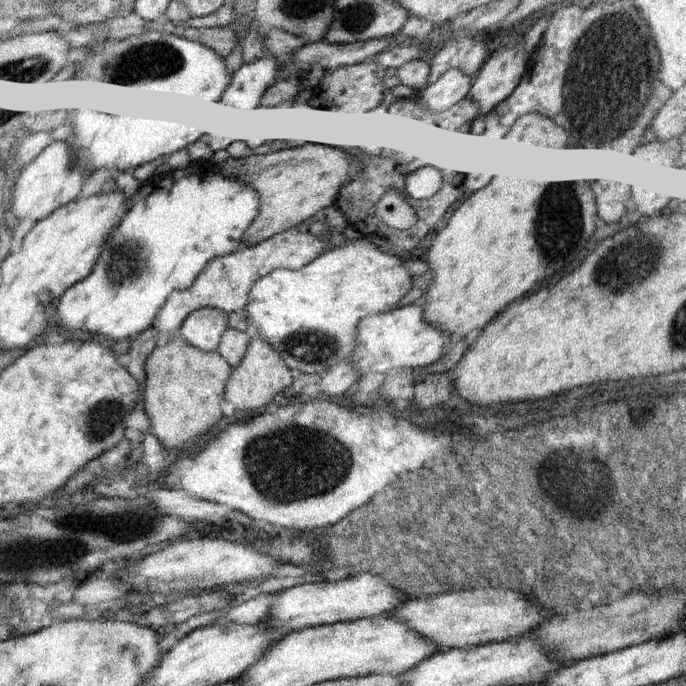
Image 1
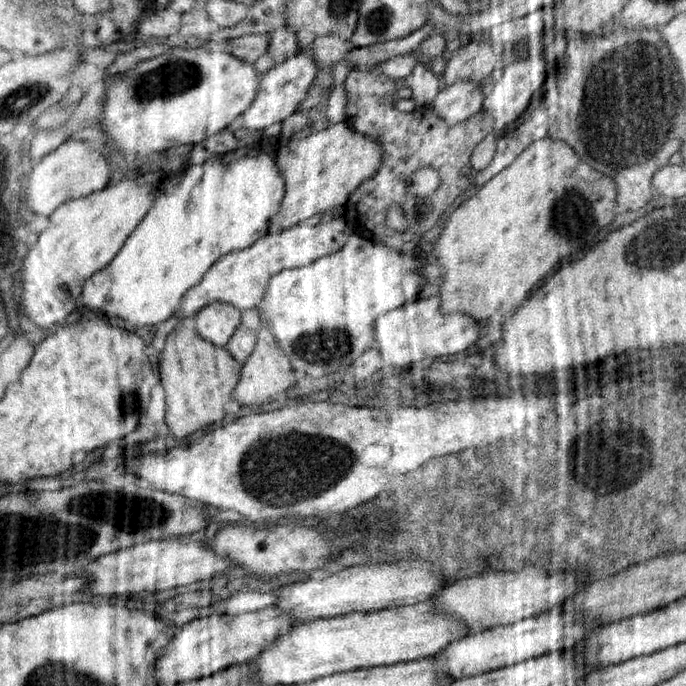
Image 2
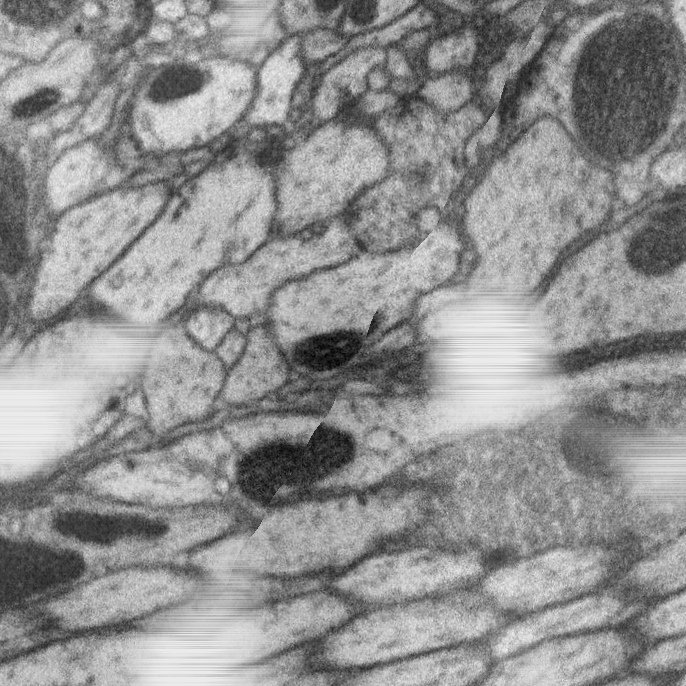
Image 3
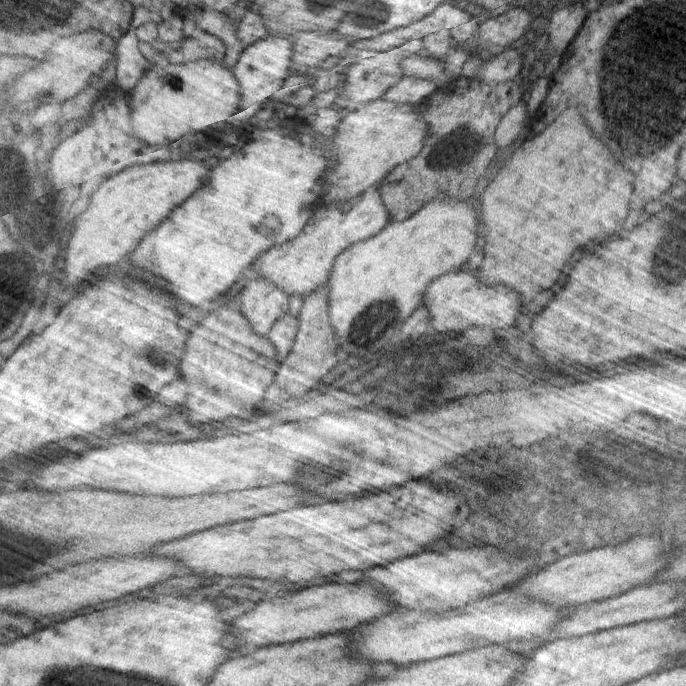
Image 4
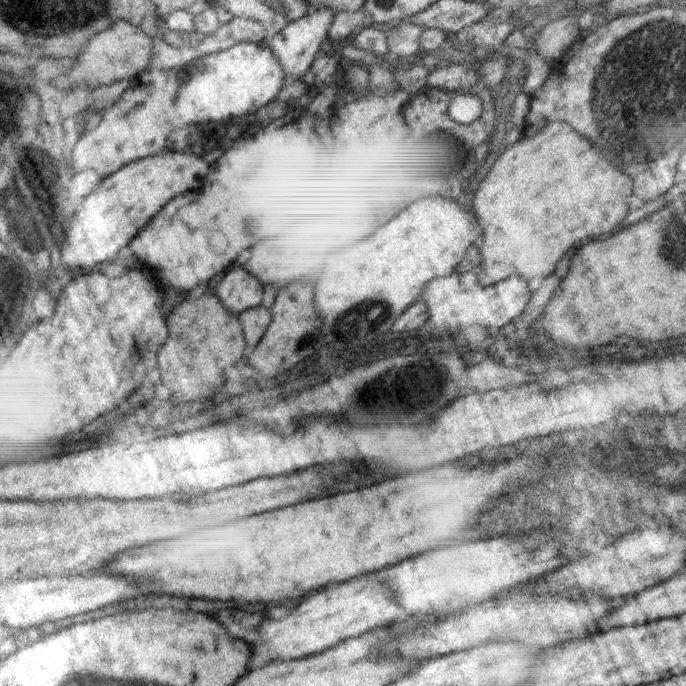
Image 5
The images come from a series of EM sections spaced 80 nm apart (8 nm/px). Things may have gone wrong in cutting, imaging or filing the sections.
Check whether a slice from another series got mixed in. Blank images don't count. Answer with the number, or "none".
none

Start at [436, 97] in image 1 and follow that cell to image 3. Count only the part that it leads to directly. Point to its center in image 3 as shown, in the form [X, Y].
[448, 92]

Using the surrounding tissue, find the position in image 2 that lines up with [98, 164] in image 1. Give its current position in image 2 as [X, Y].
[101, 164]

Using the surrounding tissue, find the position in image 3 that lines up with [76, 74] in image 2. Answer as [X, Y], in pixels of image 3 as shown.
[75, 82]

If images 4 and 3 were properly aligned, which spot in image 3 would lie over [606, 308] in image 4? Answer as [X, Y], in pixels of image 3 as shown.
[600, 294]

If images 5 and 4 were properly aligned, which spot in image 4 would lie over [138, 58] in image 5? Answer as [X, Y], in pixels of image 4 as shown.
[116, 65]

